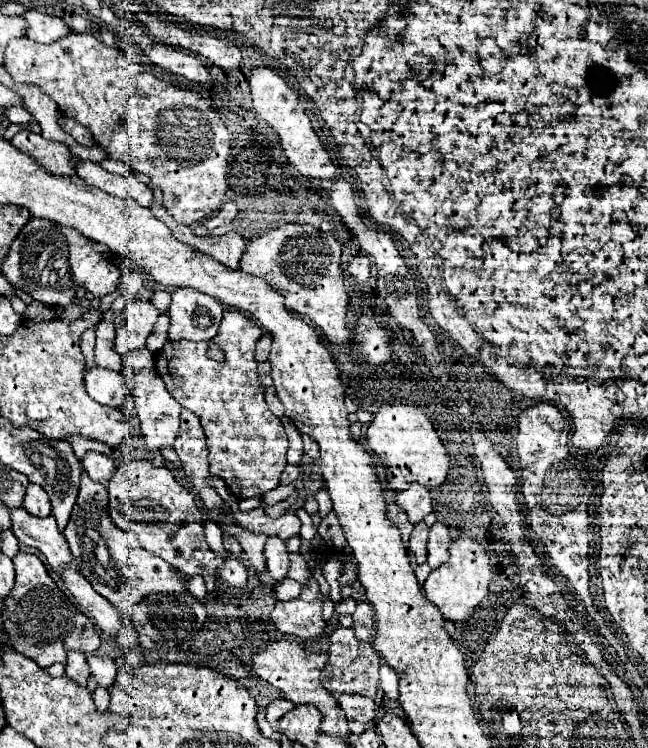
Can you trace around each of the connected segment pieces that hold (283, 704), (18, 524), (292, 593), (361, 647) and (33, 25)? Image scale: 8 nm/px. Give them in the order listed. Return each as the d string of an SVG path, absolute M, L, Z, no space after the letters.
M286 698L274 700L272 704L266 706L266 720L276 728L276 726L278 726L278 720L280 720L286 712L290 712L292 708L294 708L294 704L292 704L290 700L286 700Z
M24 508L10 510L10 514L14 522L12 532L16 534L16 538L26 546L38 548L56 574L64 572L64 568L68 568L76 560L70 552L68 542L64 540L64 532L60 532L52 516L38 518L28 514Z
M286 578L284 582L278 584L276 598L278 600L294 600L294 598L300 596L300 590L302 590L302 586L298 582L294 582L292 578Z
M338 626L334 632L328 636L328 664L322 668L322 686L334 696L340 698L342 694L358 694L358 696L368 696L376 698L378 694L378 666L380 666L380 656L368 642L360 642L354 636L352 628Z
M28 10L22 14L22 18L28 22L26 36L36 42L54 42L70 32L70 28L56 16L40 14L36 10Z

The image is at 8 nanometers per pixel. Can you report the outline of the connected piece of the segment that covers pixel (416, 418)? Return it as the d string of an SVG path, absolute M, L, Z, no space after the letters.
M386 406L372 416L366 428L366 444L384 466L386 486L392 490L406 490L412 482L420 482L426 488L436 488L448 476L448 458L444 454L442 440L432 422L416 406Z

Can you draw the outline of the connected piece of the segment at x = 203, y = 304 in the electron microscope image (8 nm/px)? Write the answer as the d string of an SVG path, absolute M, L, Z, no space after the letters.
M178 288L168 308L170 340L210 340L216 336L224 306L196 290Z

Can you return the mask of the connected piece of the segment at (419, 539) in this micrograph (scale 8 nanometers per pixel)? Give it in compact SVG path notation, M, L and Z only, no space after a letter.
M420 522L414 526L414 532L410 536L410 552L416 558L416 564L426 562L426 542L428 542L428 526Z

